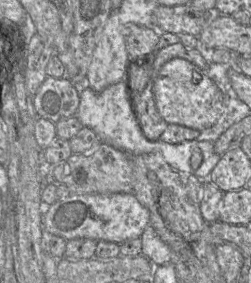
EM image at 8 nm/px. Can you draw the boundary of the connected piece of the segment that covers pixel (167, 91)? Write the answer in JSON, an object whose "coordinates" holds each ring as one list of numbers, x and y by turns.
{"coordinates":[[182,58,166,62,154,81,153,94,159,114,168,124,178,124,202,131,213,126,225,109,225,100,206,72]]}

